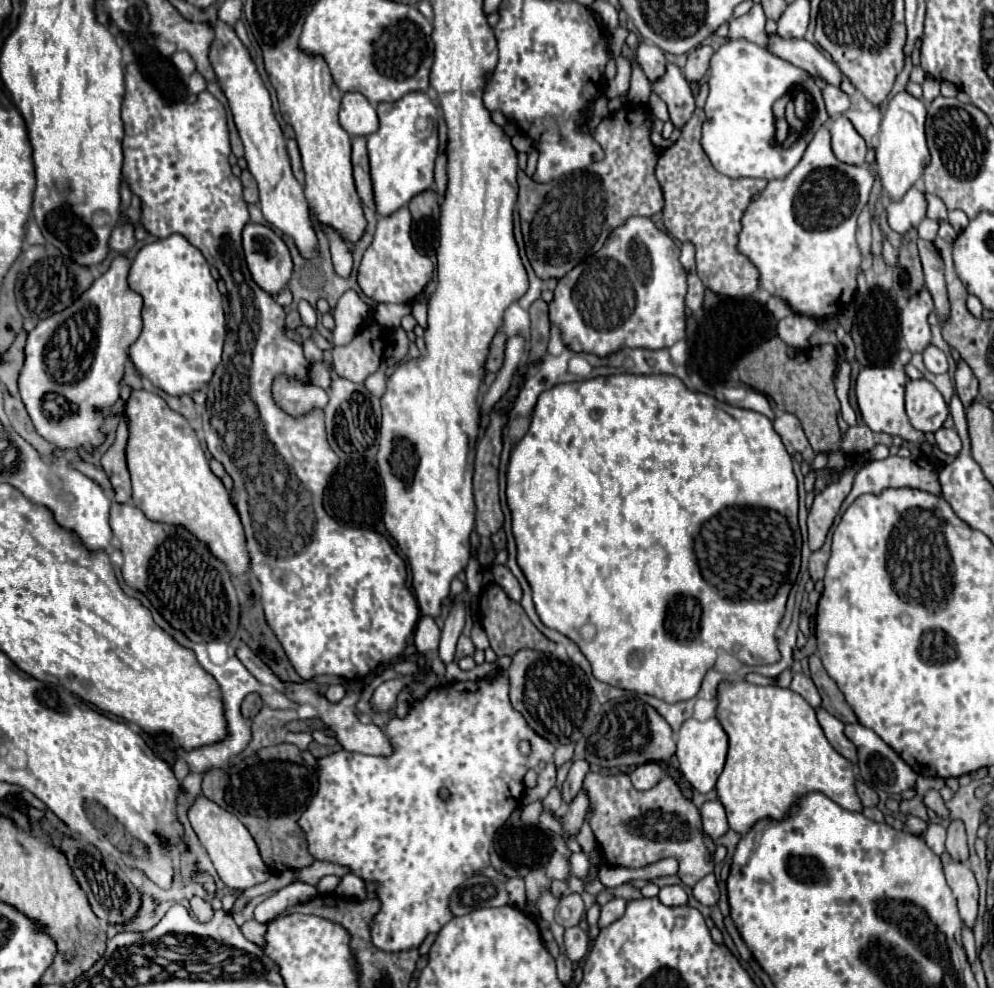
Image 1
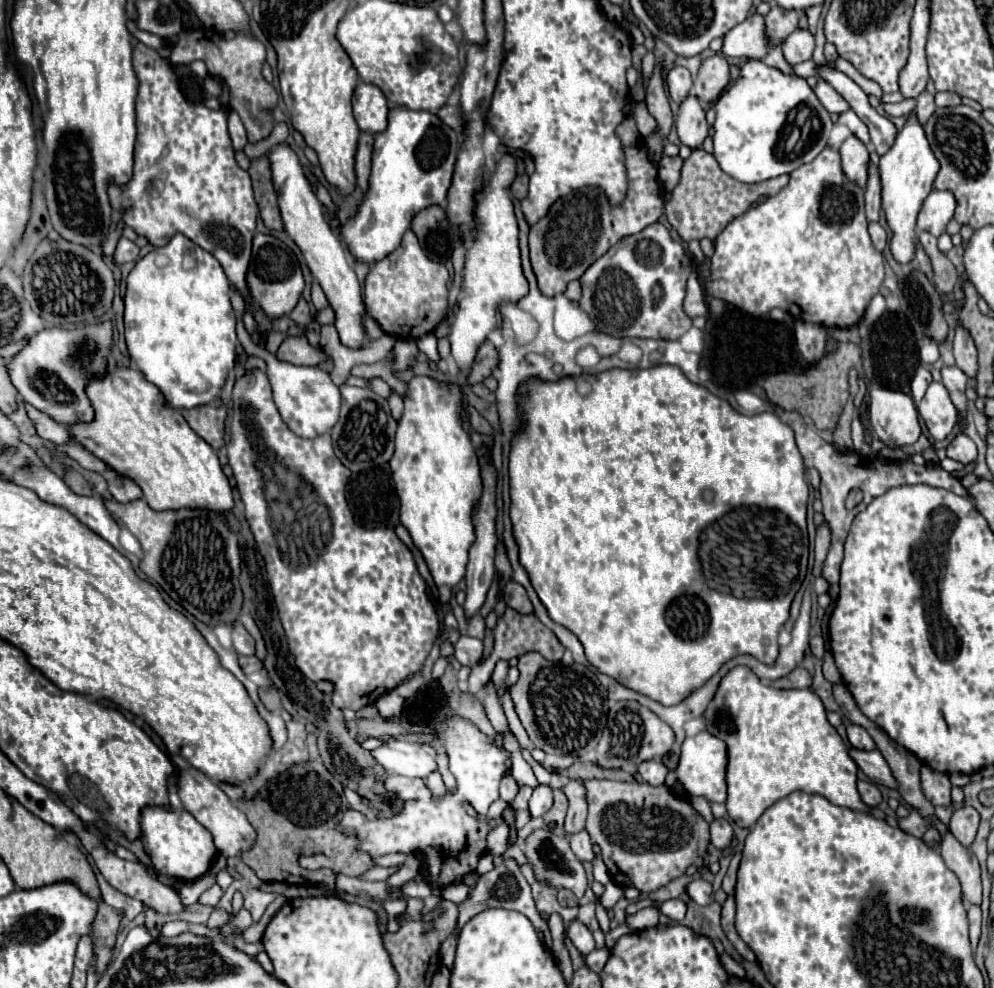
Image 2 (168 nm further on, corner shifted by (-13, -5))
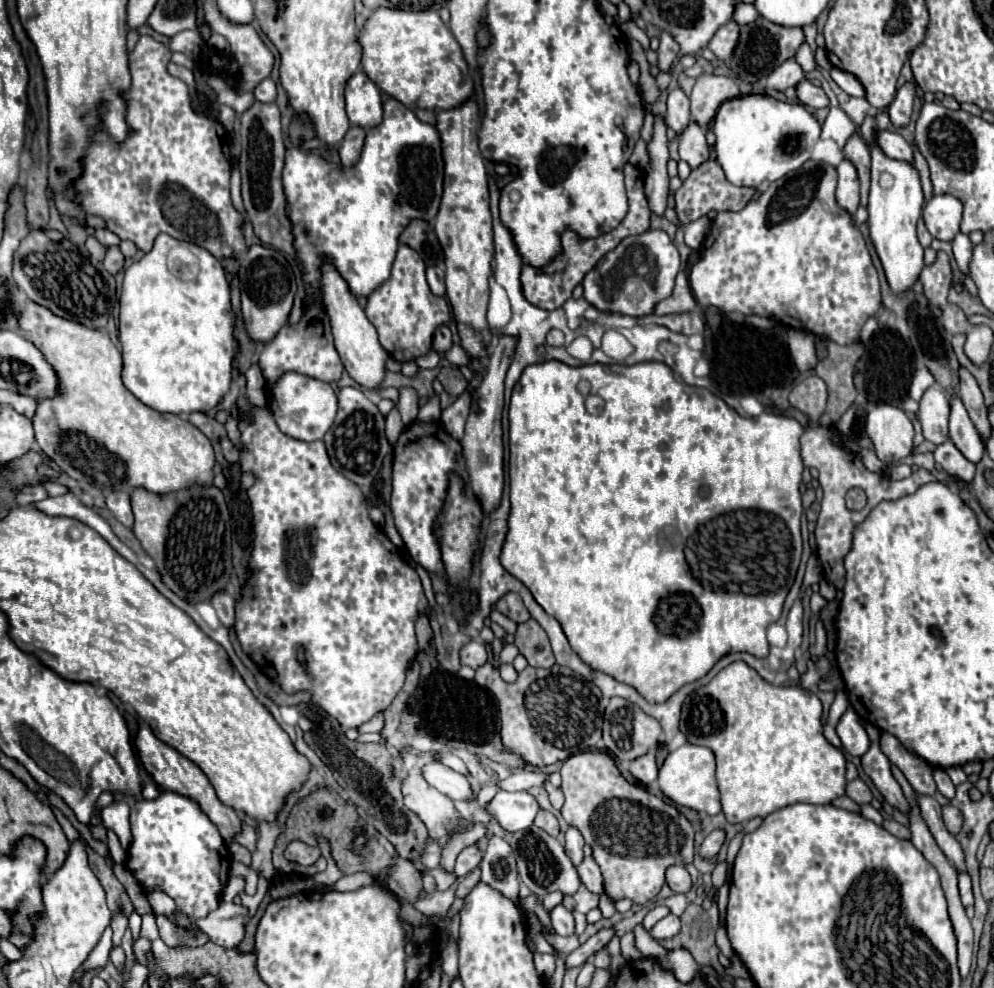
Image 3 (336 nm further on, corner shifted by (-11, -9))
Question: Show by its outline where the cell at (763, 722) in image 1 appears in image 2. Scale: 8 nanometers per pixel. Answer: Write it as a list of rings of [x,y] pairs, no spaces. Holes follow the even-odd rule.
[[[734,666],[718,684],[714,698],[704,710],[706,730],[724,740],[728,748],[726,784],[728,784],[728,816],[742,828],[752,828],[764,810],[776,804],[790,792],[802,790],[806,794],[820,794],[836,806],[862,810],[868,806],[860,800],[856,790],[858,766],[848,754],[848,746],[838,736],[836,728],[826,720],[822,700],[812,690],[778,690],[760,682],[760,678],[748,666]]]

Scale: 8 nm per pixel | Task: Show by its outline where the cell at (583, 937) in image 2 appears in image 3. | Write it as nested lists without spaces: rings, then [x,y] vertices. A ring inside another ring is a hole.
[[[562,904],[556,906],[556,908],[550,912],[550,918],[552,918],[554,930],[556,930],[560,936],[572,936],[572,934],[574,934],[574,916],[572,916],[572,912],[566,910]]]

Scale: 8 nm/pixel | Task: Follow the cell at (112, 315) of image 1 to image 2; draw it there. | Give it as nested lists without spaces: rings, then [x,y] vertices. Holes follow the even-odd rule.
[[[94,324],[80,330],[48,328],[28,338],[28,344],[6,362],[8,376],[18,394],[34,408],[46,412],[60,424],[92,420],[92,406],[84,396],[84,384],[102,376],[110,362],[112,324]],[[68,392],[72,400],[68,402]]]

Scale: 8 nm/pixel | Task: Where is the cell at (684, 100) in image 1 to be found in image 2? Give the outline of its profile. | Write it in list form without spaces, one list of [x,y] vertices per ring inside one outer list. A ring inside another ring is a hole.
[[[688,96],[680,108],[678,108],[678,118],[676,118],[676,128],[678,128],[678,138],[682,144],[686,144],[692,150],[702,148],[702,142],[706,140],[710,126],[706,122],[706,114],[702,104],[696,100],[696,96]]]

